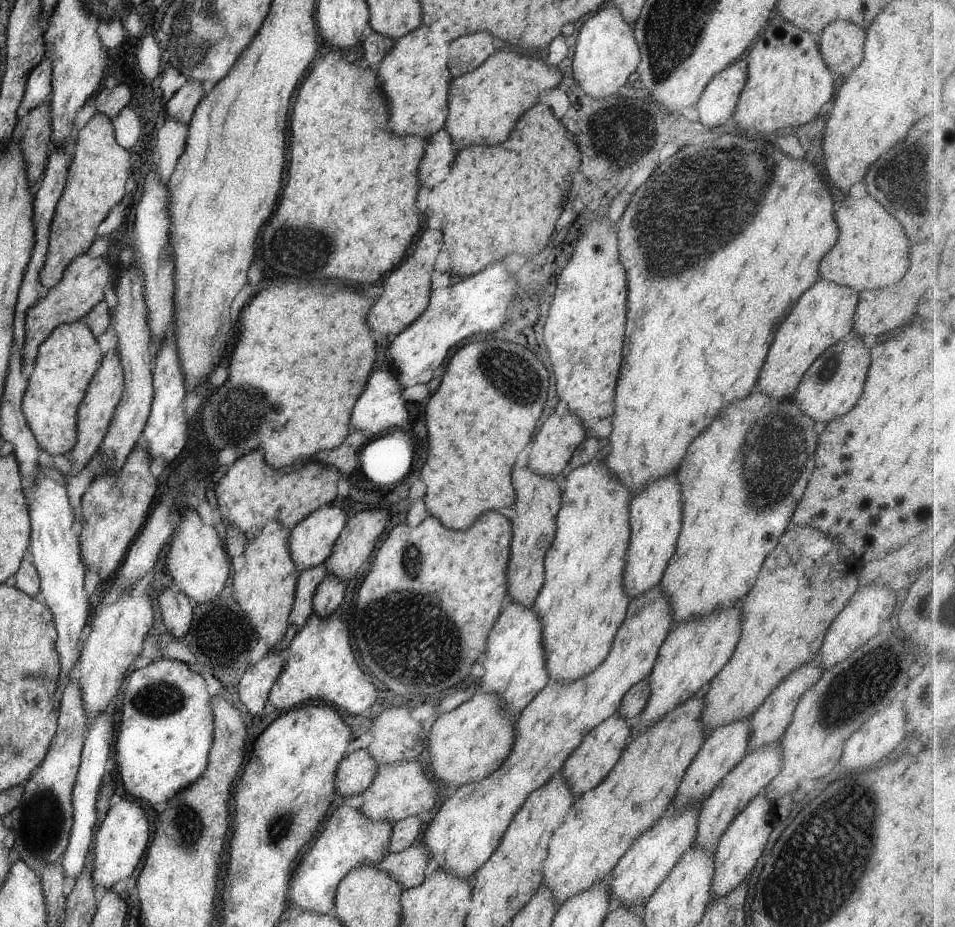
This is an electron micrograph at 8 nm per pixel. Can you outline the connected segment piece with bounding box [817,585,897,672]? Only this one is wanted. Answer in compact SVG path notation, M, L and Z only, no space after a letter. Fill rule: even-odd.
M861 586L847 602L846 608L838 613L833 623L826 631L822 646L818 652L818 662L824 671L829 672L840 661L846 660L858 647L866 644L873 636L880 632L880 625L889 619L894 606L897 604L896 597L890 594L886 588L878 586Z

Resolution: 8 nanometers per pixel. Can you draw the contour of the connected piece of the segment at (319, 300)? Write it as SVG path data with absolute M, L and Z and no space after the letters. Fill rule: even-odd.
M282 280L282 284L258 292L242 310L244 324L228 364L226 381L208 395L209 403L201 404L202 434L208 444L214 450L224 450L226 446L236 446L240 438L236 452L245 455L261 450L265 461L275 469L297 467L313 460L318 451L342 444L351 430L348 420L355 405L348 402L348 384L350 394L358 396L376 358L376 342L368 336L366 324L366 314L374 301L358 290L346 288L346 284L338 284L338 280L326 280L326 284ZM242 384L246 390L252 388L252 400L242 400L242 392L232 392Z

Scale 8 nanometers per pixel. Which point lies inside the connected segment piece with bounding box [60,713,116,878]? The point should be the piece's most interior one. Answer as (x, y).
(97, 746)

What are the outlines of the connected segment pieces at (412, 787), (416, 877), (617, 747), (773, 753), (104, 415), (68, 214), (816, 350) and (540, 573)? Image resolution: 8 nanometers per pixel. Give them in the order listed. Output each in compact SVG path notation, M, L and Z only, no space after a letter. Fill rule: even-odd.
M416 760L380 765L373 783L362 793L364 803L358 810L374 821L388 821L393 824L406 817L417 816L425 810L429 811L438 801L440 789L434 778L428 780L428 776L424 776L422 766Z
M412 846L399 853L389 852L376 866L379 871L398 881L404 890L421 885L431 868L427 851Z
M614 714L595 726L574 749L561 768L562 776L573 795L578 799L590 789L596 788L613 770L631 738L631 728L618 714Z
M772 743L763 749L746 753L740 762L718 783L718 786L703 800L697 816L695 842L709 853L715 852L723 832L730 826L738 813L758 796L765 786L781 771L782 755L779 744Z
M116 348L114 352L110 350L110 352L106 353L105 358L102 359L102 364L100 364L98 370L91 378L90 384L82 399L80 410L77 412L76 444L70 452L67 452L69 461L71 462L70 475L77 475L79 472L82 472L83 468L88 468L90 459L100 450L101 444L108 434L109 424L116 414L124 387L123 368L120 364L119 354Z
M128 86L103 88L95 96L97 113L78 132L67 181L50 225L45 265L40 271L41 284L49 289L61 282L70 263L93 246L98 224L106 218L108 210L124 198L132 166L129 152L117 143L113 118L129 105L130 98Z
M818 280L812 288L802 294L798 304L782 321L776 338L770 346L768 358L760 370L760 378L756 382L758 392L766 393L770 398L783 401L790 400L795 394L804 373L827 348L843 342L847 334L853 330L855 308L859 292L826 280Z
M514 468L511 474L516 491L514 516L509 519L513 540L509 544L509 559L506 569L507 595L515 603L531 608L541 591L545 579L545 554L554 540L556 515L562 502L562 492L558 481L552 477L543 477L525 468Z

